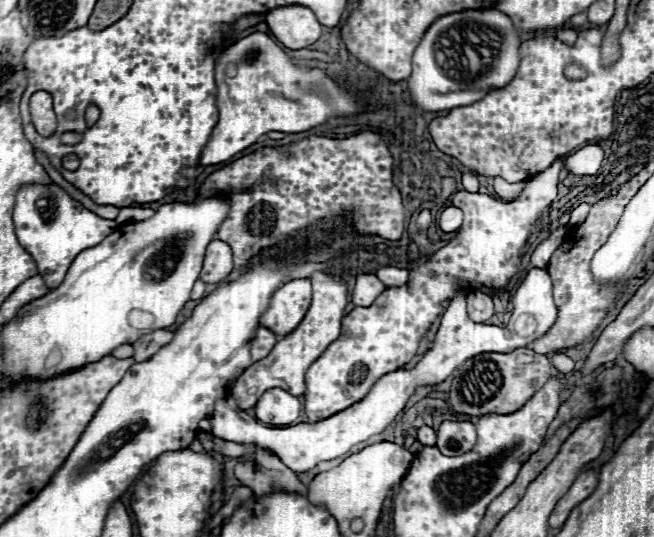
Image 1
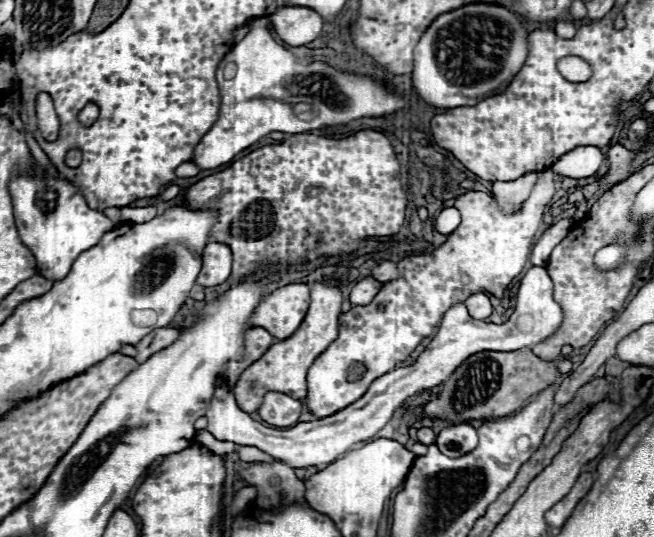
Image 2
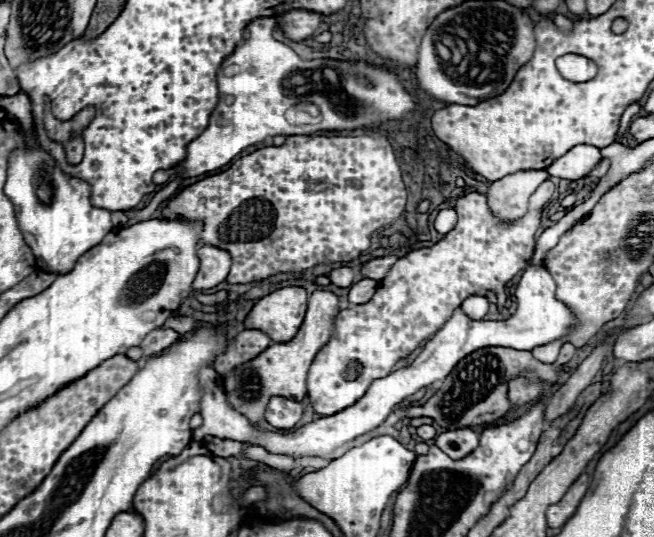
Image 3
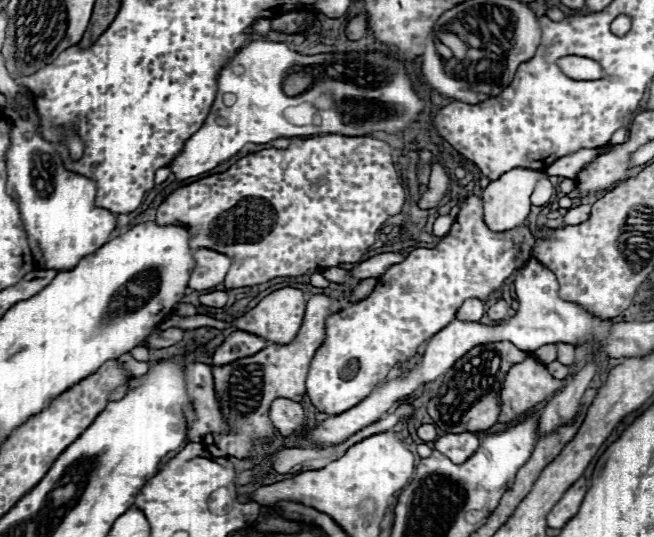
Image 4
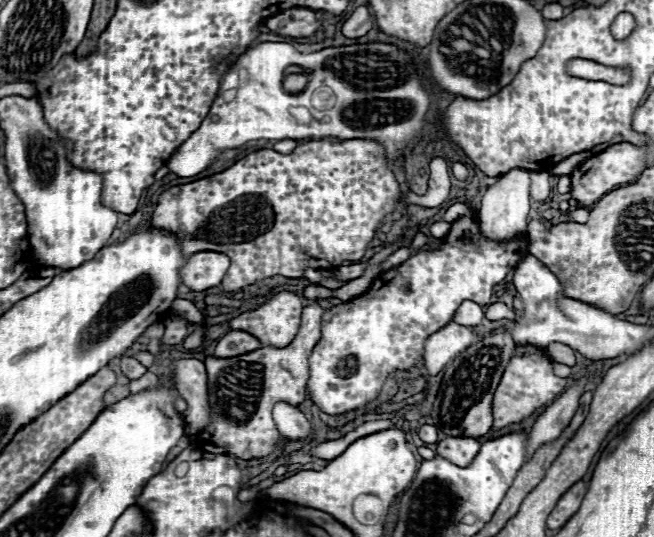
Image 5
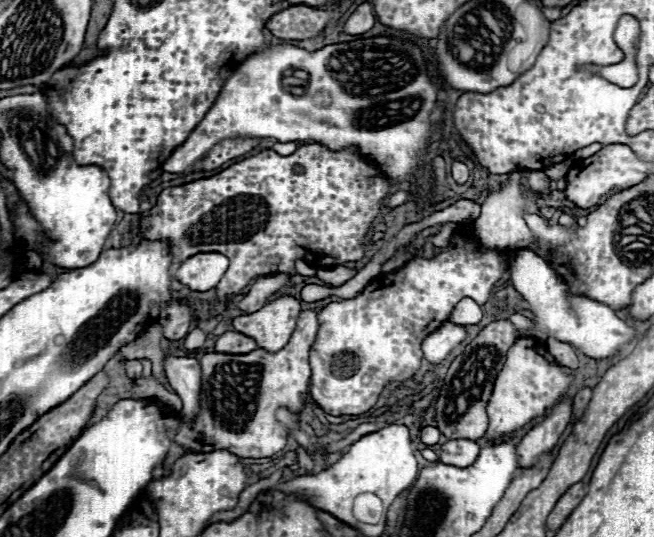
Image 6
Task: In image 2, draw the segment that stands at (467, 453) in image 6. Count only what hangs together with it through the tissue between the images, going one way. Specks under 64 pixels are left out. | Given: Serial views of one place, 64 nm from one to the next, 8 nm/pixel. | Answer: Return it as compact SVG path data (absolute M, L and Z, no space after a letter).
M470 424L444 426L436 438L436 446L440 448L440 452L452 458L468 454L472 448L476 448L476 444L478 444L476 428Z

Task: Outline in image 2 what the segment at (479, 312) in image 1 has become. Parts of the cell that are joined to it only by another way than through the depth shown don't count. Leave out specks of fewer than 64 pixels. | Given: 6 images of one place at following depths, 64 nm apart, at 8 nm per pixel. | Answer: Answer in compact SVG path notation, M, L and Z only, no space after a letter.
M482 292L472 294L464 304L466 304L466 308L468 308L468 312L470 312L470 316L474 320L486 320L492 314L490 298L486 294L482 294Z

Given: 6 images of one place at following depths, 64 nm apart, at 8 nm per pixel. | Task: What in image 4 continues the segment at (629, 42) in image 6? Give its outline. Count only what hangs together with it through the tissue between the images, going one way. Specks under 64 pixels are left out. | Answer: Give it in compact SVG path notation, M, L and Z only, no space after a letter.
M618 16L618 18L611 23L610 30L617 36L626 34L630 30L630 20L628 20L628 16Z

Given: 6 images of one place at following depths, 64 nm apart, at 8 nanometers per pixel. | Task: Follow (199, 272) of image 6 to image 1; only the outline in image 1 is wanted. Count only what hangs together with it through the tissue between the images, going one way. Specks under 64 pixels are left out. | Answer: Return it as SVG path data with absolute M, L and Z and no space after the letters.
M212 240L208 250L206 250L206 258L204 258L204 268L200 272L200 280L206 284L216 284L222 282L234 268L232 262L232 250L228 244L220 242L220 240Z

